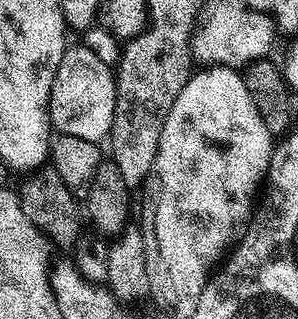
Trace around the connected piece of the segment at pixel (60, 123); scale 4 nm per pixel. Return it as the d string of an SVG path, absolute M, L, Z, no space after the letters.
M84 45L65 48L60 64L54 69L48 111L51 128L57 134L103 142L103 137L107 138L111 134L116 116L116 78L113 66L108 66L94 50Z

